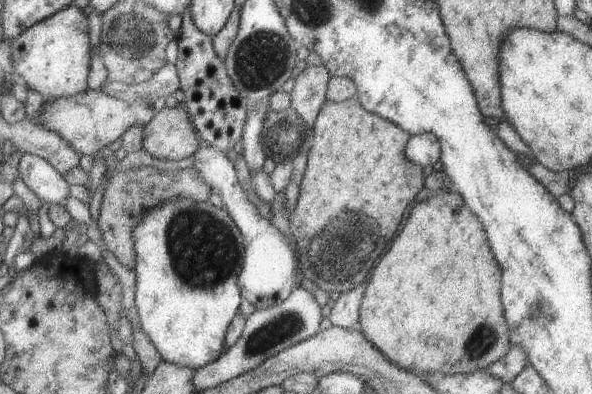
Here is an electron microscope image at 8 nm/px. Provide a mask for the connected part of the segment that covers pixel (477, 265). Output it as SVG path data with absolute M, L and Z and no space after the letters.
M455 189L451 191L437 190L434 194L430 194L426 199L413 205L407 221L403 223L401 231L391 241L387 253L383 253L383 257L375 265L373 273L369 273L369 279L361 296L357 327L371 342L371 345L375 346L389 362L412 373L451 375L470 374L477 370L484 370L490 363L503 357L509 351L511 344L508 340L508 325L503 319L503 309L501 309L501 301L499 301L499 281L501 281L501 269L491 255L489 243L487 243L487 237L485 237L485 231L483 231L479 219L465 207L465 202Z

